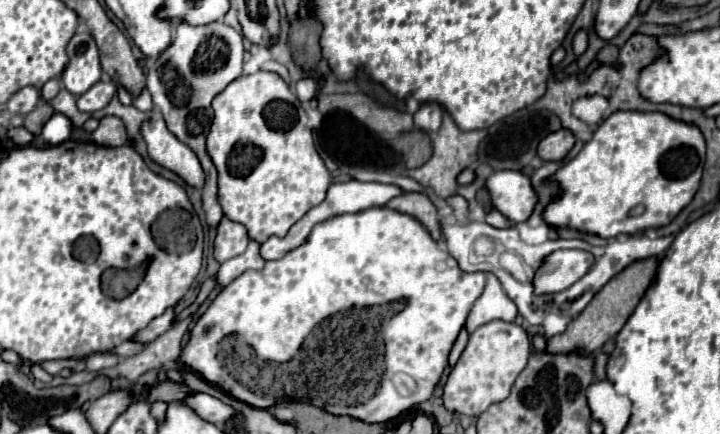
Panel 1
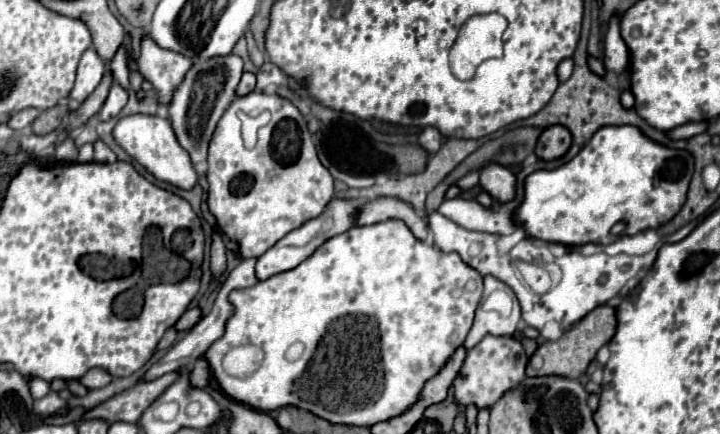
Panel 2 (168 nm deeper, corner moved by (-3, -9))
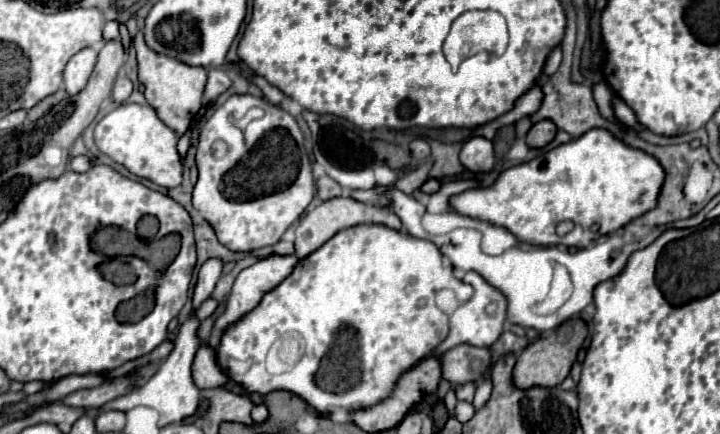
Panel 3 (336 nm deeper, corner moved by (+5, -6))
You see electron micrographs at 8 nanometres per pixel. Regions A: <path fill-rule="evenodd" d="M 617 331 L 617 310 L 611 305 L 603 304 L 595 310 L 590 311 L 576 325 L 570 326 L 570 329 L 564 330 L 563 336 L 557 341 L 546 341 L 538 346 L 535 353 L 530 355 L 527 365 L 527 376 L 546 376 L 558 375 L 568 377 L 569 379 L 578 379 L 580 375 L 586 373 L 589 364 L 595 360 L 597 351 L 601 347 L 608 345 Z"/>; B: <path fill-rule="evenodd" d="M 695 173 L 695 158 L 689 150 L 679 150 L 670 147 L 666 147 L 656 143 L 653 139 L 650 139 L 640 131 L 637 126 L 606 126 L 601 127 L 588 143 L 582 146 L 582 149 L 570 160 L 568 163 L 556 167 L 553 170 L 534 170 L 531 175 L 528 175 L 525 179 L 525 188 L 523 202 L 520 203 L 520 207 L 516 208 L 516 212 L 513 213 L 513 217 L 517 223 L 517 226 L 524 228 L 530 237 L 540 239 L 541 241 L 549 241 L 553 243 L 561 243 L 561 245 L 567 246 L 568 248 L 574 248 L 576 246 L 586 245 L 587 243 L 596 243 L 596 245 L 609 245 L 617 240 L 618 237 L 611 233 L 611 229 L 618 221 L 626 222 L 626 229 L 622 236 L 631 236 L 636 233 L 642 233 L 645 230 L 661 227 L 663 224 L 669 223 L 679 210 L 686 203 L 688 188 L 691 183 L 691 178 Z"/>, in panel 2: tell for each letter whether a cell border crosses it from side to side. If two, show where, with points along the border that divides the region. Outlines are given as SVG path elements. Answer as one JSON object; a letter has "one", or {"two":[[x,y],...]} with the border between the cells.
{"A":"one","B":"one"}

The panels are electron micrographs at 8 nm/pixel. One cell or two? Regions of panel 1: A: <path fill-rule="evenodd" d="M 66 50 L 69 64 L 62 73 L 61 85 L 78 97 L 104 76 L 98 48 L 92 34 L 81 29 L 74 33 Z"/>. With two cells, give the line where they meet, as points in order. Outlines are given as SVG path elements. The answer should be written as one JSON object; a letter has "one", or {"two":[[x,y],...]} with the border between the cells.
{"A":"one"}

